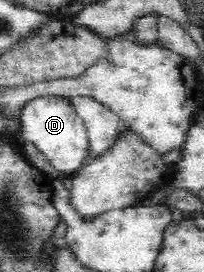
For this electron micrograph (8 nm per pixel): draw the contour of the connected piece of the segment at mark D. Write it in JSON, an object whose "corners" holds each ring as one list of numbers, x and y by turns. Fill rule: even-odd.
{"corners":[[63,96,36,97,26,101,19,111,20,132,24,139,41,151,60,175,57,179,72,178,85,167,89,155,88,133,84,121,76,114,70,98]]}

